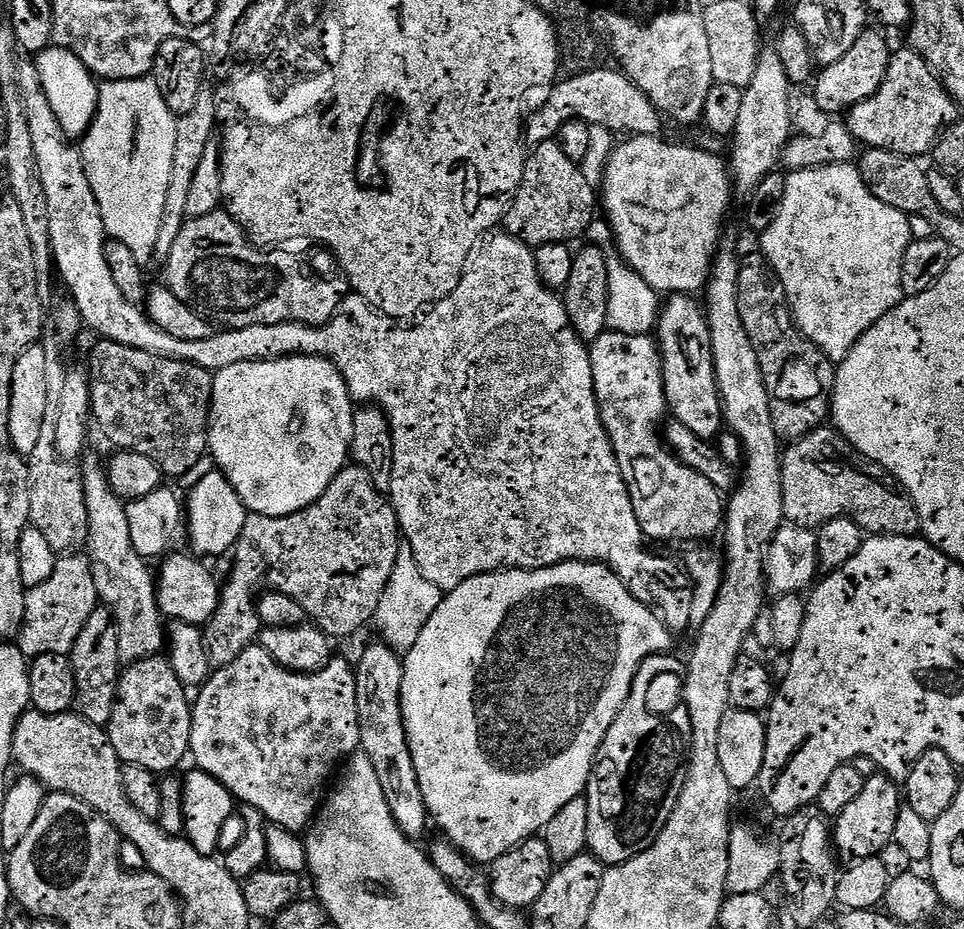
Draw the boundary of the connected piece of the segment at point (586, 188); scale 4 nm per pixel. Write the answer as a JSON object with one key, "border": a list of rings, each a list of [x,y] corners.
{"border":[[[551,139],[535,145],[527,153],[522,182],[504,214],[502,228],[533,249],[544,244],[567,245],[587,230],[595,208],[597,211],[598,196],[583,177],[581,165],[570,162],[570,158],[562,154],[559,143]]]}

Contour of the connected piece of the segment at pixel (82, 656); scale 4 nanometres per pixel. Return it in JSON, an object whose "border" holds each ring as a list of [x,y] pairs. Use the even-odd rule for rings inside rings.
{"border":[[[97,606],[90,618],[86,618],[86,626],[82,626],[82,634],[78,634],[74,642],[70,659],[76,671],[75,711],[86,722],[106,726],[110,722],[110,714],[114,714],[116,687],[122,671],[115,623],[109,608]]]}

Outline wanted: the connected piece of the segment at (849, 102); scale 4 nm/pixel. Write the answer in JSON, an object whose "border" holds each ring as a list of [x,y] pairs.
{"border":[[[865,30],[858,42],[854,42],[854,46],[850,46],[850,50],[838,58],[838,62],[823,65],[819,69],[810,95],[824,113],[847,113],[848,109],[858,106],[858,102],[866,102],[866,98],[870,98],[882,86],[888,69],[890,47],[878,33],[872,31]]]}

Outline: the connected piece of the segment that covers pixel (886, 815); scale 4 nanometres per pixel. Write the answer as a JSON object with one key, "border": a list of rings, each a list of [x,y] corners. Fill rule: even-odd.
{"border":[[[883,774],[865,779],[862,792],[835,817],[834,851],[841,861],[861,862],[879,857],[888,844],[893,843],[895,826],[902,811],[902,792]]]}

